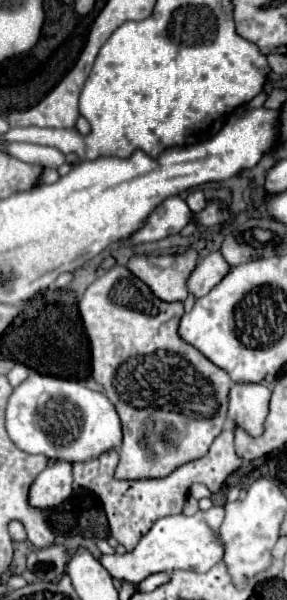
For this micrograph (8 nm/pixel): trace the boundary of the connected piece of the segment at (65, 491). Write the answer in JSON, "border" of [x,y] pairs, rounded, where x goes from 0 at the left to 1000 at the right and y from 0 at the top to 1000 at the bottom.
{"border":[[[195,770],[132,790],[105,810],[105,843],[132,850],[209,843],[251,823],[251,773]]]}

